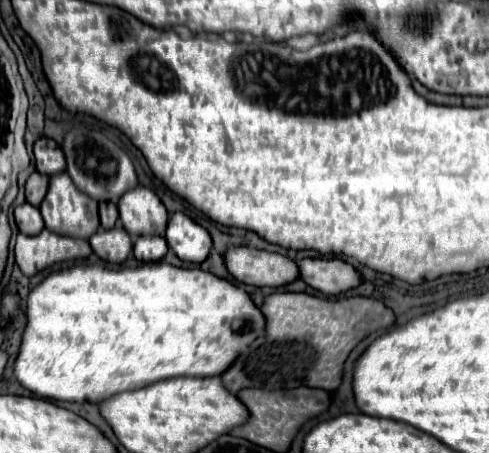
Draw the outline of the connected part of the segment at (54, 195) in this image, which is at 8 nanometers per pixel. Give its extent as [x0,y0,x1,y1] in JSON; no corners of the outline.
[40,172,100,240]

